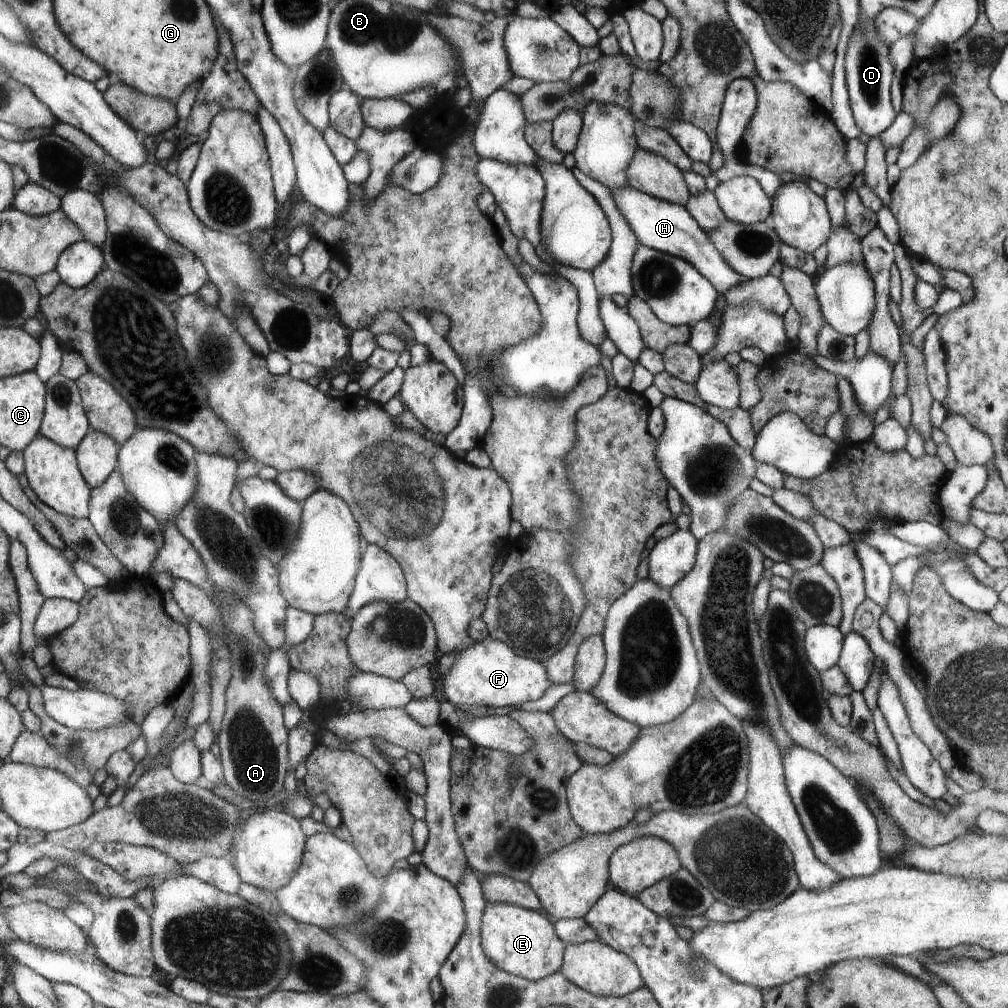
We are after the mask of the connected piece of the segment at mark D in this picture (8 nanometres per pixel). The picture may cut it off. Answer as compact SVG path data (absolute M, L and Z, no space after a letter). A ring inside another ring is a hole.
M862 18L852 28L852 34L848 36L848 44L846 44L846 58L844 58L844 68L846 72L846 82L849 90L849 101L853 110L856 124L860 127L861 132L868 134L870 138L882 134L884 130L892 125L896 120L896 112L894 112L894 104L891 98L891 86L894 80L894 64L888 58L890 47L882 42L882 38L876 32L875 20L866 20L862 22Z

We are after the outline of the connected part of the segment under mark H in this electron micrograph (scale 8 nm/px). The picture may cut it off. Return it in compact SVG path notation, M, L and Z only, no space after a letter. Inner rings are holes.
M631 186L611 188L610 192L618 210L626 218L628 226L632 228L641 245L687 259L699 269L700 274L703 274L708 282L712 283L712 286L716 287L717 291L720 291L720 294L726 294L728 290L734 289L735 286L742 286L747 281L720 254L711 236L699 225L699 222L696 222L687 207L654 198Z

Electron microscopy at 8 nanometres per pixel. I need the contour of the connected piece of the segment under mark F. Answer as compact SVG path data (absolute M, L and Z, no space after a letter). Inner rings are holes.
M490 637L476 641L476 646L468 646L466 652L462 650L457 654L450 670L442 677L447 700L458 707L522 706L538 702L552 684L546 662L526 658L516 653L508 643Z

